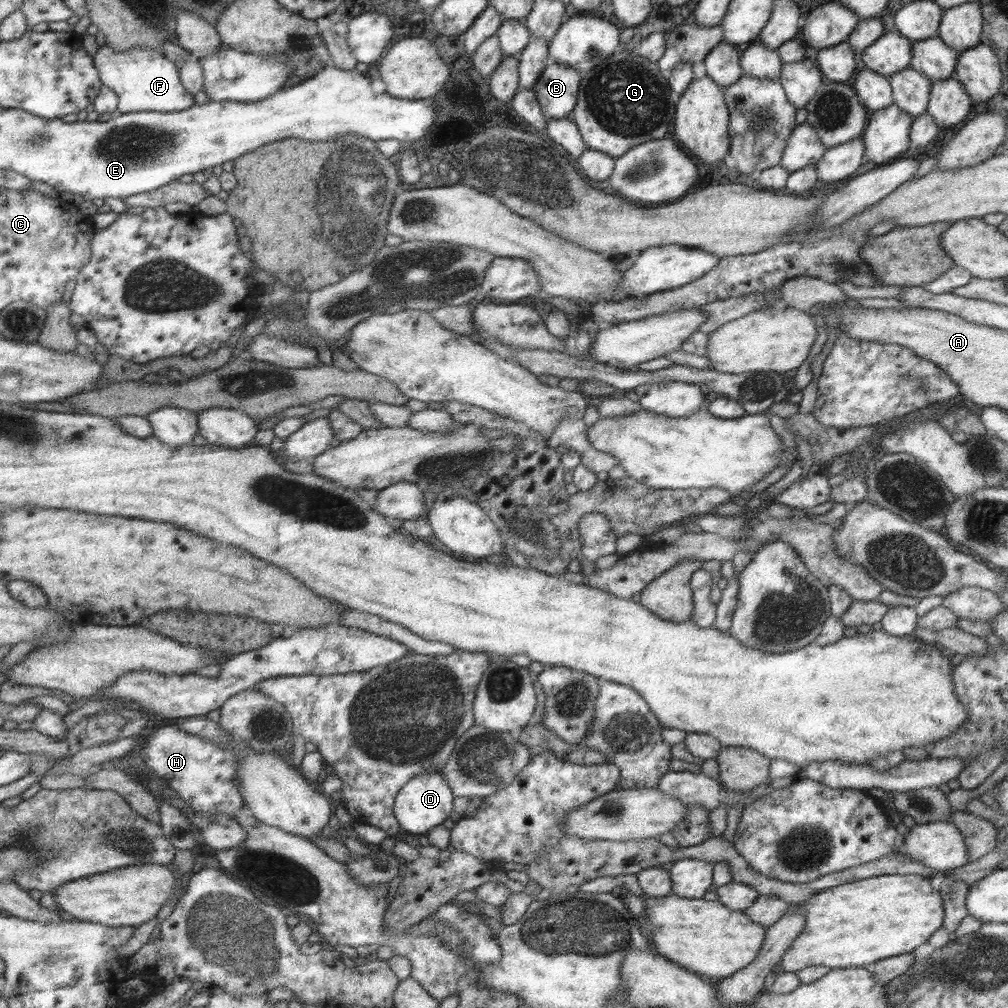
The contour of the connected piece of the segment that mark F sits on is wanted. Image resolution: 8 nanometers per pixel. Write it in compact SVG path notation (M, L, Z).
M104 43L98 46L92 61L99 82L117 95L117 113L173 112L185 110L194 104L193 95L186 92L180 83L179 71L173 61L165 59L158 50L133 47L116 51Z

